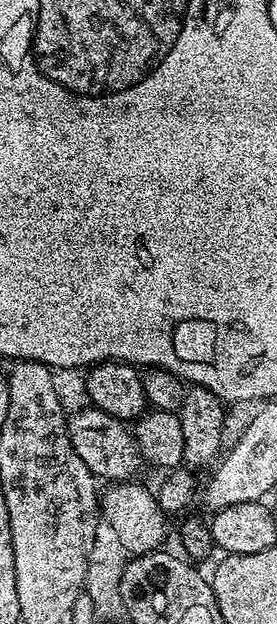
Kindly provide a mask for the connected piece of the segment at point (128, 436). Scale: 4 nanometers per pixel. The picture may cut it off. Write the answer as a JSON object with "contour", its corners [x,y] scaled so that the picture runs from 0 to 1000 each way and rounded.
{"contour":[[[336,652],[307,654],[271,663],[260,662],[245,670],[256,712],[282,732],[296,734],[310,748],[357,769],[390,768],[386,772],[397,774],[487,769],[523,747],[487,696],[444,673],[397,668],[375,659]]]}

